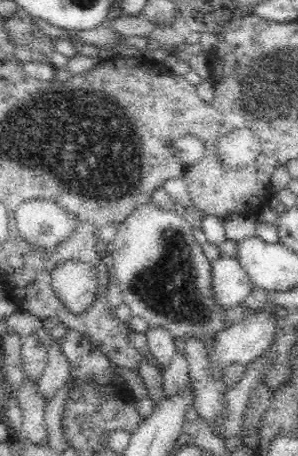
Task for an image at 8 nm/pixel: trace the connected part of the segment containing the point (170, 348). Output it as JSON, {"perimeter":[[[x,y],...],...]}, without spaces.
{"perimeter":[[[149,327],[144,335],[144,353],[154,360],[159,370],[167,368],[177,352],[171,333],[165,328]]]}

